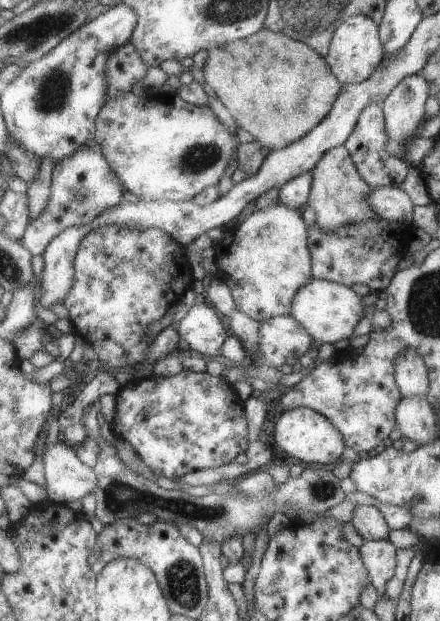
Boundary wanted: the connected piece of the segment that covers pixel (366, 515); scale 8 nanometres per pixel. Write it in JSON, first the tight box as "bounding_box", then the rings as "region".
{"bounding_box":[350,504,391,541],"region":[[[357,504],[354,517],[350,521],[357,533],[366,541],[387,540],[391,528],[378,508]]]}

